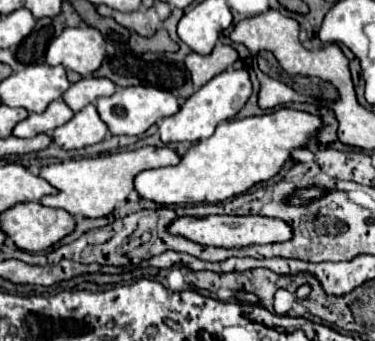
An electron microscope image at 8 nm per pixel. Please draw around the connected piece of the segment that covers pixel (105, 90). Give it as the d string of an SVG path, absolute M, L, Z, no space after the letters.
M89 76L71 84L69 90L63 94L63 100L73 112L79 112L83 106L93 104L101 96L111 96L115 90L117 86L111 80Z

